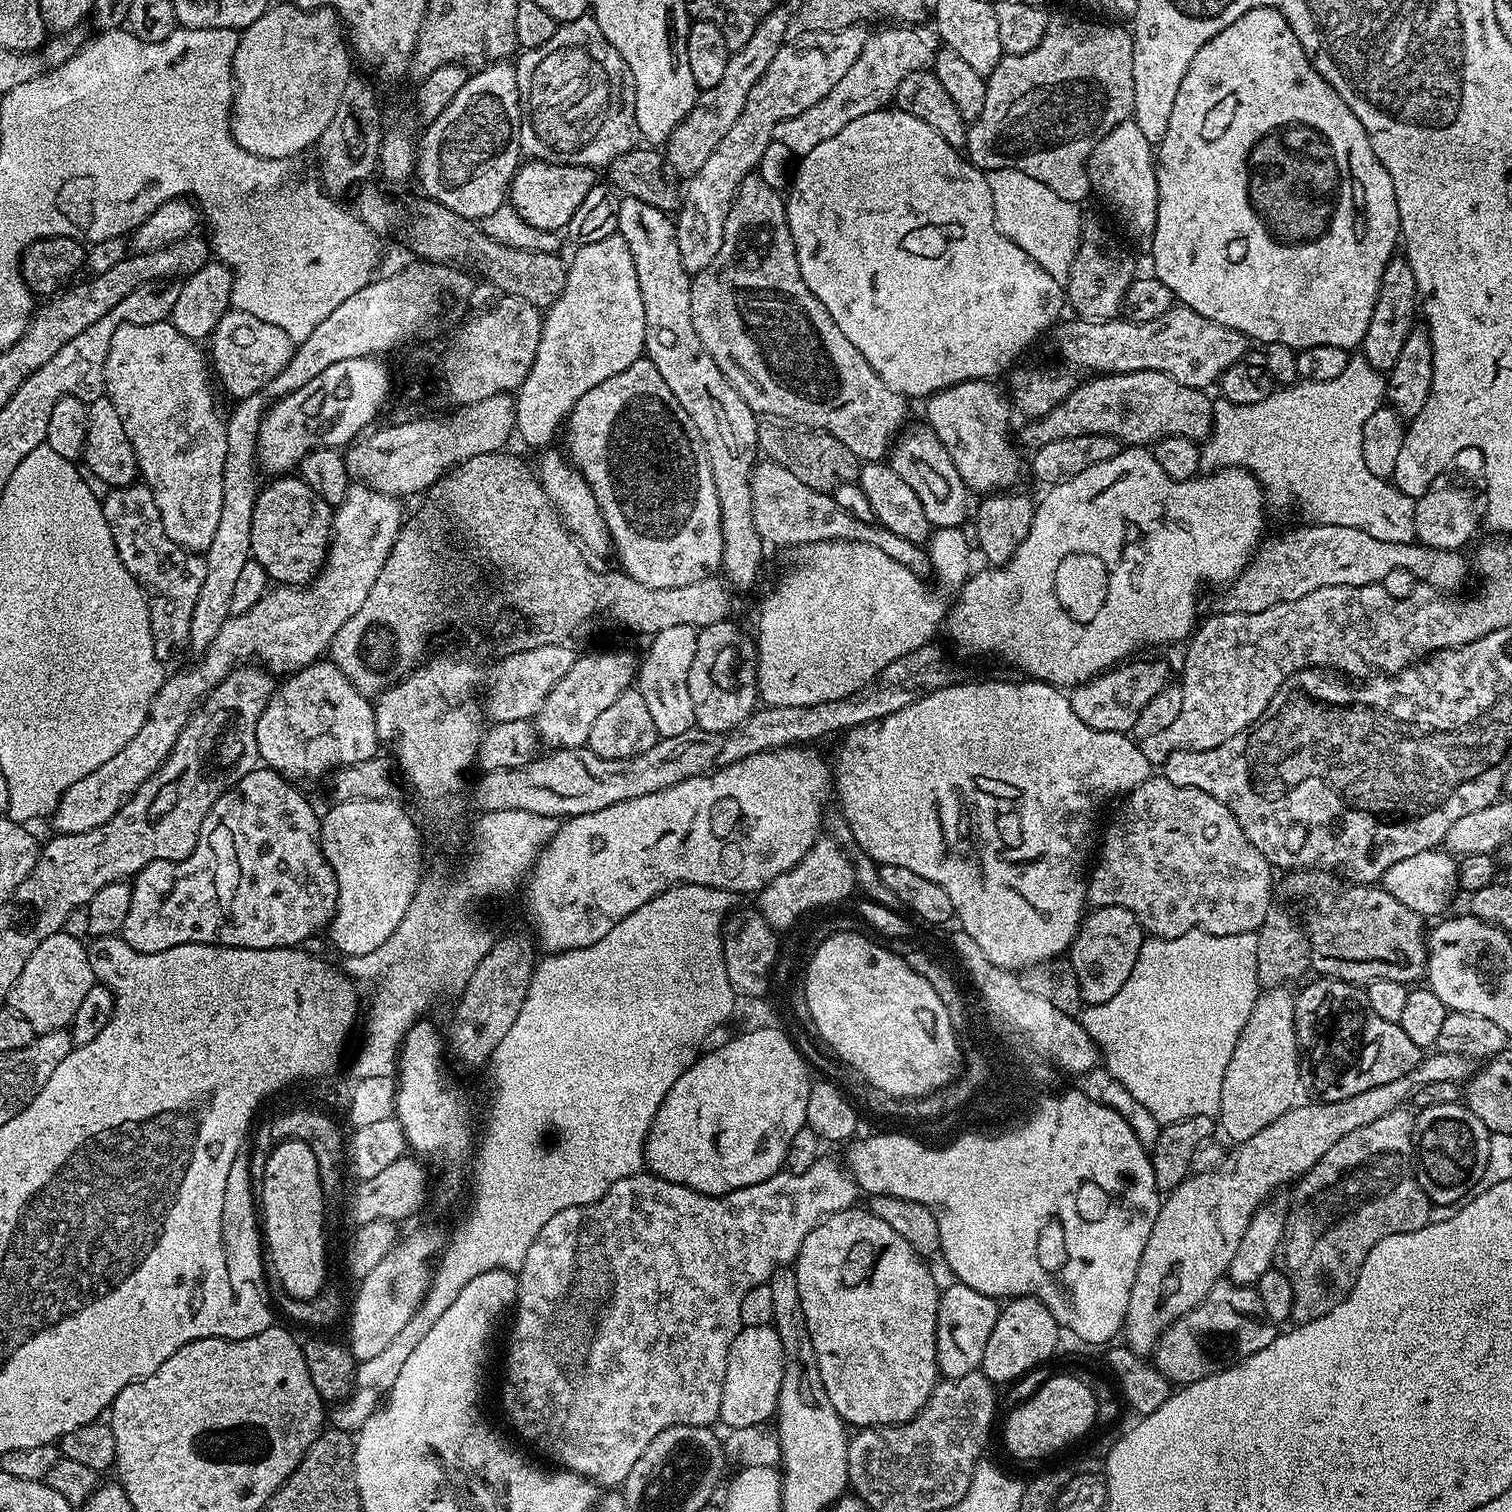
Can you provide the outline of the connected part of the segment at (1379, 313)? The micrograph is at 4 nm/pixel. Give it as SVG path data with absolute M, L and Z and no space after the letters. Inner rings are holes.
M1393 255L1382 274L1382 282L1378 290L1378 298L1374 302L1374 310L1370 314L1370 326L1366 326L1366 334L1362 345L1362 355L1374 370L1385 374L1391 372L1394 362L1398 362L1402 346L1410 330L1418 323L1418 293L1416 279L1410 262L1403 255Z

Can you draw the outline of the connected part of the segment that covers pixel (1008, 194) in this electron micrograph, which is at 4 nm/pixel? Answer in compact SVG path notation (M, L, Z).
M1003 168L987 173L990 186L990 198L994 202L996 226L1000 233L1010 238L1046 274L1055 280L1067 281L1068 271L1074 262L1074 254L1080 245L1080 230L1082 227L1082 210L1080 204L1070 202L1066 198L1058 198L1050 186L1042 186L1038 178L1030 178L1030 174L1022 174L1022 170Z

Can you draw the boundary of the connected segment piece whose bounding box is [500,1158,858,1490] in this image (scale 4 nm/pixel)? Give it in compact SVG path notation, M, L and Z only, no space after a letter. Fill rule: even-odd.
M822 1158L818 1162L814 1162L814 1166L810 1166L810 1170L806 1170L806 1174L790 1174L781 1170L775 1176L766 1178L754 1186L739 1188L733 1192L726 1193L724 1196L707 1196L701 1192L694 1191L692 1188L675 1184L669 1180L663 1180L661 1176L653 1176L647 1170L641 1170L635 1172L630 1178L622 1178L618 1182L614 1182L614 1186L610 1186L610 1190L606 1190L606 1194L598 1202L587 1204L586 1206L574 1206L570 1210L562 1210L558 1214L554 1214L554 1218L550 1218L550 1222L546 1222L546 1226L542 1226L538 1238L534 1242L530 1242L530 1250L526 1252L524 1265L519 1270L516 1282L516 1302L514 1305L516 1321L513 1322L512 1333L508 1336L508 1349L504 1352L504 1385L500 1388L500 1404L504 1407L504 1412L508 1415L508 1420L512 1423L513 1430L526 1443L533 1444L540 1452L545 1452L556 1463L553 1465L570 1472L576 1472L580 1476L591 1480L593 1484L601 1489L612 1490L617 1486L623 1485L624 1479L630 1474L630 1470L634 1470L634 1462L638 1462L638 1458L642 1458L642 1450L646 1450L646 1446L650 1446L650 1442L654 1442L654 1438L658 1438L658 1434L662 1434L662 1430L672 1428L675 1424L698 1426L699 1428L715 1425L720 1414L722 1386L726 1378L726 1362L730 1354L730 1346L741 1330L738 1310L742 1306L742 1298L746 1295L746 1290L754 1290L754 1286L767 1284L772 1279L774 1273L776 1273L777 1268L791 1265L795 1261L796 1255L800 1252L800 1247L806 1238L806 1234L810 1234L810 1230L818 1227L828 1216L853 1207L857 1203L856 1196L858 1197L856 1181L852 1179L852 1173L846 1170L845 1165L841 1161L839 1164L836 1160Z

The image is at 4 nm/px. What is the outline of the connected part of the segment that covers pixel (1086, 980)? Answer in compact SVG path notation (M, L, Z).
M1122 906L1092 908L1085 915L1070 949L1074 974L1078 974L1078 986L1085 1005L1110 1002L1110 998L1126 986L1126 978L1130 978L1134 962L1138 962L1145 939L1146 933L1140 927L1138 918Z

